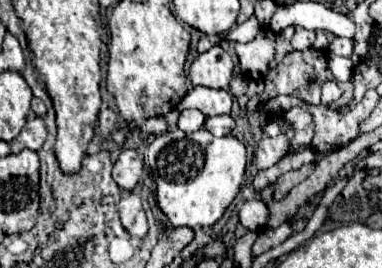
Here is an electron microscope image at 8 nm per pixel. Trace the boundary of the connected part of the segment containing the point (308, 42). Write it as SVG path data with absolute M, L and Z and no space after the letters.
M297 27L295 35L291 37L291 45L293 49L309 49L315 41L315 33L309 31L309 29L303 29L303 27Z

